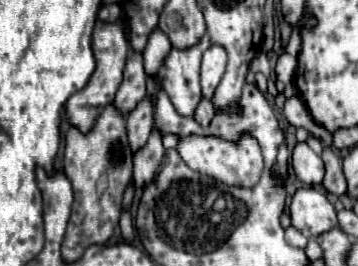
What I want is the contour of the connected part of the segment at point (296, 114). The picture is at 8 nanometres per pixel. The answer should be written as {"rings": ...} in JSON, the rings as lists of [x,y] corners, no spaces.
{"rings":[[[294,96],[294,98],[288,98],[288,100],[286,100],[286,104],[284,104],[284,118],[286,118],[292,126],[296,126],[296,128],[302,126],[302,128],[306,128],[310,134],[318,136],[327,146],[332,146],[332,134],[324,127],[318,126],[318,124],[310,118],[310,114],[308,114],[308,110],[306,110],[306,106],[304,106],[304,102],[302,102],[300,96]]]}

